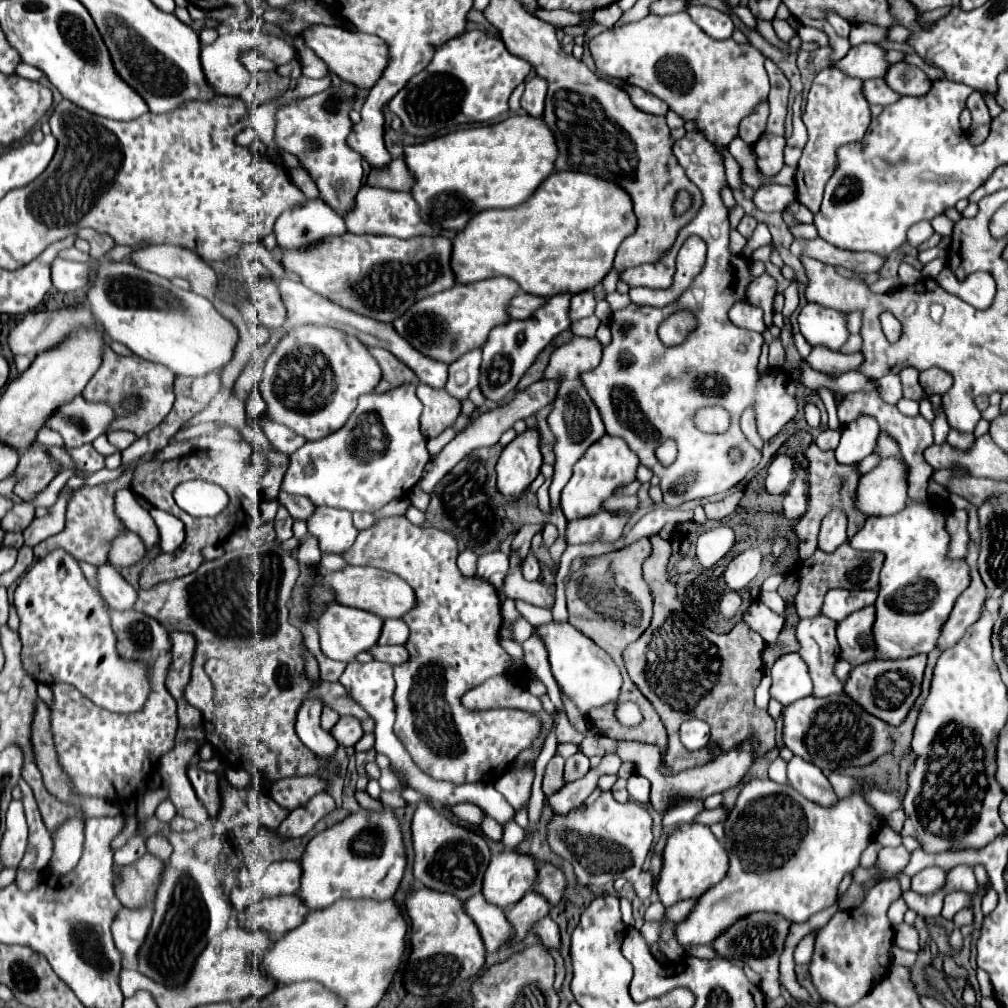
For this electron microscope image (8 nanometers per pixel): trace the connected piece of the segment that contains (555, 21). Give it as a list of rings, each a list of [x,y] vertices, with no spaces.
[[[538,11],[538,17],[552,23],[554,27],[558,25],[578,25],[582,21],[582,17],[592,17],[590,13],[582,13],[582,15],[574,15],[574,13],[568,13],[568,11]]]

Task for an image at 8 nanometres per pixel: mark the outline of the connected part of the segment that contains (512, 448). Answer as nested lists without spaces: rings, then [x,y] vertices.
[[[528,429],[526,433],[516,435],[516,439],[504,447],[498,459],[496,485],[508,505],[520,501],[530,483],[540,475],[542,455],[538,449],[538,441],[540,433],[536,429]]]

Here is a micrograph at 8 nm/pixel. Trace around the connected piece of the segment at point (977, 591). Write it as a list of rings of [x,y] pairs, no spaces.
[[[970,540],[968,543],[968,555],[966,555],[966,563],[970,563],[972,567],[972,583],[968,585],[968,589],[958,597],[950,619],[946,621],[946,625],[942,627],[942,635],[938,639],[938,647],[944,651],[948,647],[952,647],[956,643],[956,639],[960,639],[964,635],[964,631],[976,623],[976,619],[980,617],[980,611],[984,611],[984,603],[988,597],[988,591],[978,575],[976,569],[976,559],[979,556],[978,547]]]

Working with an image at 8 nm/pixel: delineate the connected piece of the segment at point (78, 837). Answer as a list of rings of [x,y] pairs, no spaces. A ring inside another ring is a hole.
[[[70,819],[64,825],[60,825],[54,833],[56,833],[56,835],[52,835],[54,855],[50,859],[48,871],[52,871],[52,875],[66,875],[68,871],[74,871],[74,867],[82,855],[84,821]]]

